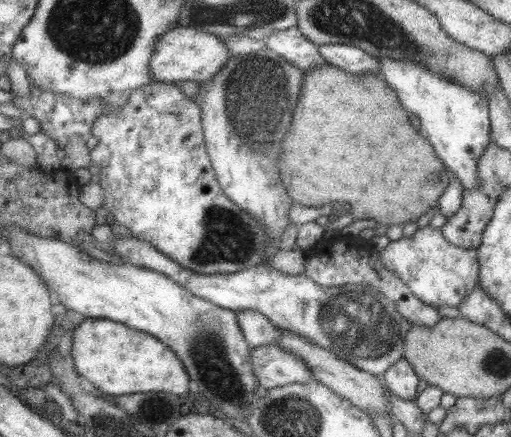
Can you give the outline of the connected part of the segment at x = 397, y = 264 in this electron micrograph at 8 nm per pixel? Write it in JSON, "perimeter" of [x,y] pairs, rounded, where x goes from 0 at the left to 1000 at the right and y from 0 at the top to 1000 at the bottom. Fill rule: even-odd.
{"perimeter":[[[841,515],[822,519],[800,545],[763,549],[750,572],[742,574],[742,595],[761,616],[783,643],[789,643],[798,661],[834,698],[849,705],[857,700],[894,703],[908,677],[914,677],[933,652],[935,600],[932,597],[930,570],[908,570],[885,561],[869,547],[857,522]]]}

